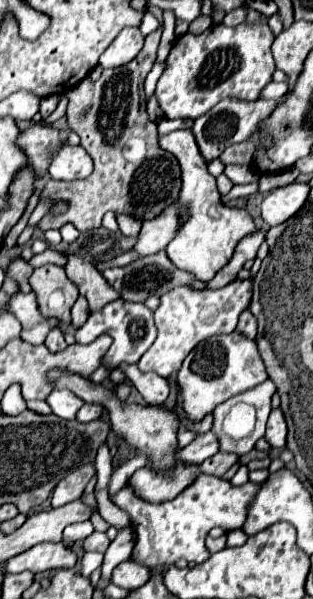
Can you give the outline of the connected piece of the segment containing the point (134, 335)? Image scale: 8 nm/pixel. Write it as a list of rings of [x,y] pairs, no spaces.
[[[114,300],[110,304],[106,304],[102,310],[98,312],[90,312],[88,320],[80,326],[80,328],[74,328],[72,324],[68,326],[68,330],[74,332],[74,338],[76,342],[82,342],[82,344],[88,344],[92,342],[94,338],[98,338],[100,334],[110,334],[114,338],[110,350],[106,352],[102,364],[104,366],[110,366],[110,368],[116,368],[120,362],[138,362],[140,356],[152,346],[152,342],[156,340],[156,326],[154,326],[154,318],[152,318],[152,310],[146,308],[144,304],[140,302],[128,302],[128,300]]]

